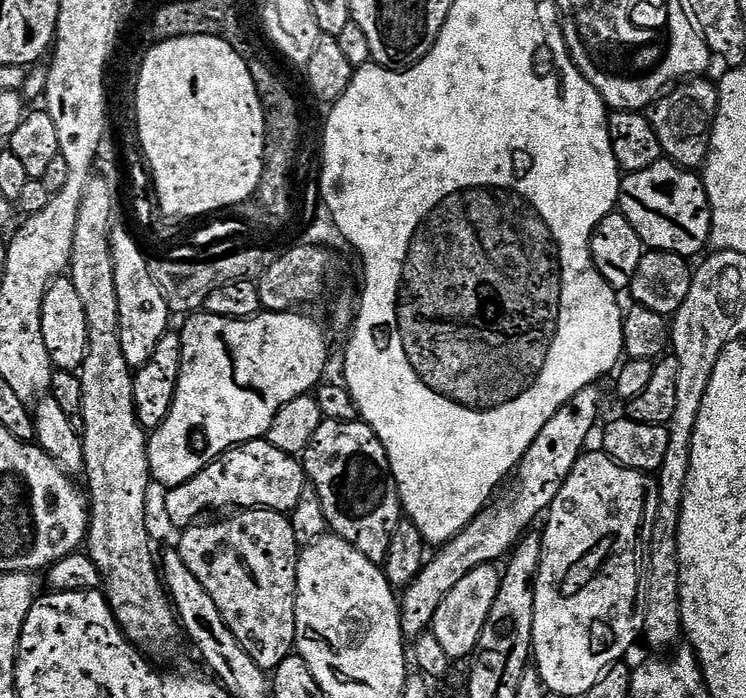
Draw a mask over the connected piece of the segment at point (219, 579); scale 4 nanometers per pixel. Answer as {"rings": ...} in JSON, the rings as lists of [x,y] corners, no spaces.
{"rings":[[[249,508],[237,511],[232,515],[236,516],[222,521],[221,524],[200,522],[193,527],[183,529],[179,533],[180,545],[178,545],[178,551],[181,558],[186,562],[186,566],[190,566],[190,574],[194,574],[194,578],[198,578],[198,582],[202,582],[206,594],[210,594],[210,598],[214,598],[214,606],[218,606],[226,626],[234,634],[234,638],[238,638],[242,650],[246,650],[246,654],[250,654],[250,658],[254,658],[254,662],[258,662],[260,668],[274,670],[287,656],[293,655],[296,646],[296,561],[298,559],[298,545],[294,538],[292,521],[285,513],[273,512],[270,508]]]}

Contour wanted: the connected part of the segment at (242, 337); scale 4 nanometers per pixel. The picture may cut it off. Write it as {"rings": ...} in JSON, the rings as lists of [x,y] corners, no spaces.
{"rings":[[[203,310],[189,315],[183,321],[184,328],[179,329],[180,333],[180,373],[176,383],[176,393],[172,399],[172,405],[168,411],[168,416],[161,422],[160,427],[155,429],[147,437],[148,441],[148,470],[153,481],[164,484],[165,489],[178,486],[194,474],[201,472],[212,460],[227,452],[228,449],[236,447],[237,444],[244,444],[247,440],[258,440],[267,437],[270,426],[274,422],[277,411],[282,410],[294,398],[311,393],[325,379],[324,367],[328,364],[328,340],[324,337],[324,328],[316,320],[311,320],[308,316],[303,316],[303,311],[289,310],[287,312],[261,311],[248,320],[231,320],[225,316],[215,316]]]}

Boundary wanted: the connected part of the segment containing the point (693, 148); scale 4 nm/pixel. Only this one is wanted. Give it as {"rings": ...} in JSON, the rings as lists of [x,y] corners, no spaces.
{"rings":[[[689,78],[661,95],[650,109],[652,129],[658,134],[661,153],[682,168],[699,169],[708,154],[708,141],[718,109],[720,93],[717,85],[713,81],[711,84],[708,78]]]}

